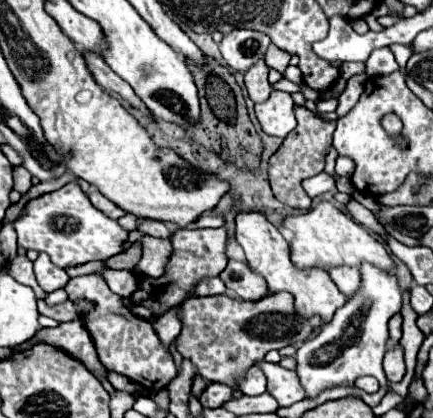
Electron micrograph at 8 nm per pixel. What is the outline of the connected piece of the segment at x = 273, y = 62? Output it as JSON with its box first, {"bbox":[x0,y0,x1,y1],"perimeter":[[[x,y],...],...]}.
{"bbox":[265,45,291,73],"perimeter":[[[271,45],[271,47],[267,49],[267,53],[265,53],[265,63],[267,63],[267,67],[277,69],[279,73],[285,73],[285,69],[289,67],[289,59],[291,59],[291,55],[285,53],[283,49],[275,47],[275,45]]]}

